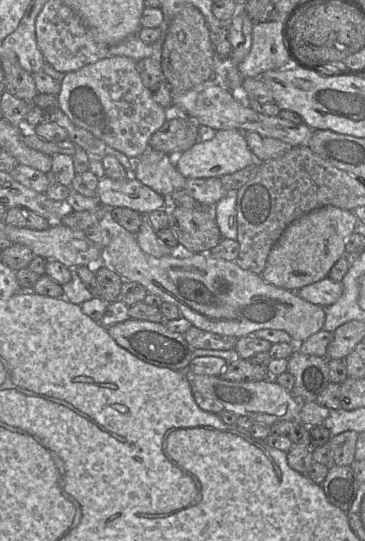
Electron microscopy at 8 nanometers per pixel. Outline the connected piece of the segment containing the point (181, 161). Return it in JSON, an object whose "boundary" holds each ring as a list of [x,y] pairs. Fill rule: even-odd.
{"boundary":[[[227,129],[208,131],[189,150],[175,157],[175,165],[179,172],[186,178],[212,178],[232,174],[249,165],[261,163],[251,152],[242,131]]]}

